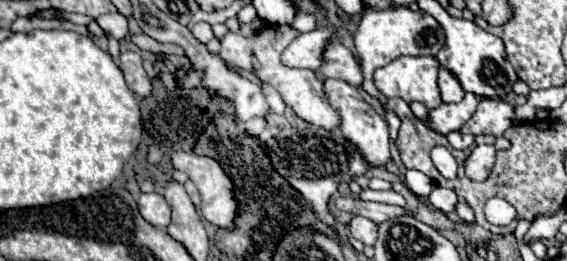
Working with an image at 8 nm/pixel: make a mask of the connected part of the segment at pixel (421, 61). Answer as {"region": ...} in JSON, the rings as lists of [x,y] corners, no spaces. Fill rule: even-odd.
{"region":[[[396,58],[374,74],[374,86],[388,98],[398,96],[406,102],[420,102],[426,108],[442,104],[436,86],[440,64],[436,58]]]}

